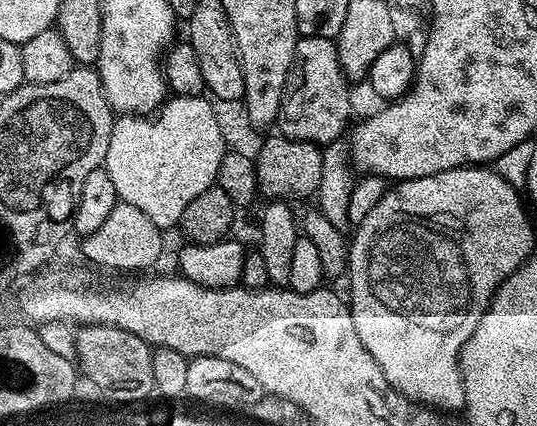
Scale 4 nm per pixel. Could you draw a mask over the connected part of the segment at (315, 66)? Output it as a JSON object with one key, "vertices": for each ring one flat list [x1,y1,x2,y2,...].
{"vertices":[[327,37,298,38,293,54,293,63,289,66,289,76,285,82,285,96,281,99,281,108,277,114,276,130,289,139,324,145,334,143,346,133,345,126,349,123,349,87,345,75,341,72,337,44]]}

